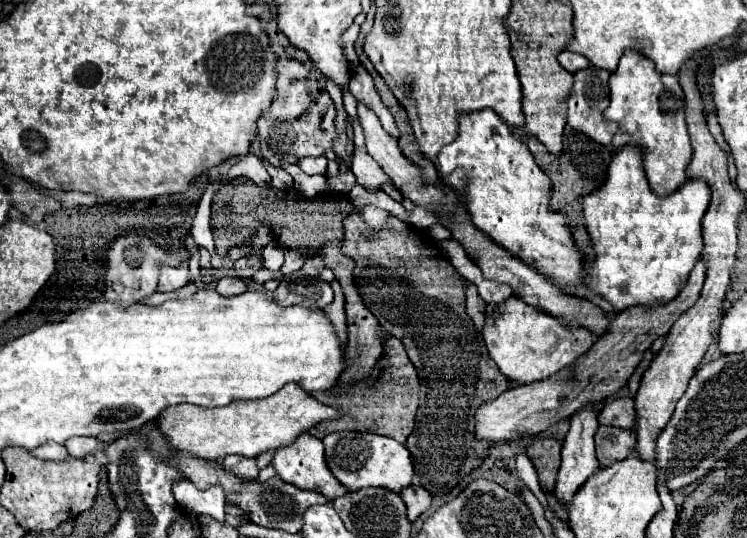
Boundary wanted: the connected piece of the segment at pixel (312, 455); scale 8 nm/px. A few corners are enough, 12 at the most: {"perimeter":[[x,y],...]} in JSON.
{"perimeter":[[302,432],[272,460],[278,476],[328,500],[348,494],[324,460],[320,438]]}

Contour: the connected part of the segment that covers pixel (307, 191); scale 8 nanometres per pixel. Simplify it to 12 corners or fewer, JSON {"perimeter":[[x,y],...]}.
{"perimeter":[[282,162],[282,170],[294,178],[296,190],[306,198],[326,192],[326,176],[304,176],[300,168]]}

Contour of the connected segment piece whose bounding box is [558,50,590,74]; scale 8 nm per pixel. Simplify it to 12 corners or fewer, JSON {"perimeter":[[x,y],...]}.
{"perimeter":[[562,50],[560,62],[570,74],[590,64],[584,56]]}

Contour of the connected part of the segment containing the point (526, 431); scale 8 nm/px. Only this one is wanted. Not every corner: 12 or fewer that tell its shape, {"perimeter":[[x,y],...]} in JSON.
{"perimeter":[[706,276],[678,296],[622,310],[588,354],[514,386],[476,414],[476,436],[536,436],[624,388],[692,308]]}

